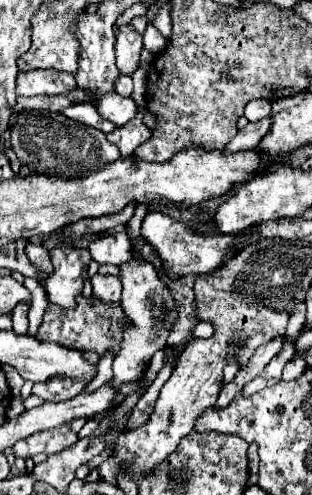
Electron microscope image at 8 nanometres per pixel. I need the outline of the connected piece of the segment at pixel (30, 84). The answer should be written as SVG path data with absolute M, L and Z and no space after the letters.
M34 69L28 73L18 73L16 95L34 97L34 95L60 95L74 91L78 85L72 73L62 73L56 69Z

